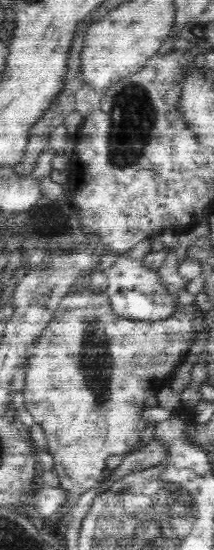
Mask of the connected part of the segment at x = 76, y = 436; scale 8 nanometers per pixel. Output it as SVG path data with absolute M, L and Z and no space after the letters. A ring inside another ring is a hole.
M87 279L82 283L76 282L72 288L70 288L68 294L64 296L56 308L54 316L51 318L46 326L46 330L38 336L38 340L32 342L31 348L28 350L25 364L19 367L19 386L23 392L25 400L25 407L27 411L32 415L32 418L36 424L39 424L44 430L44 436L46 436L46 448L53 456L54 466L53 469L59 478L59 488L65 490L68 493L68 502L63 504L51 517L46 518L46 522L49 526L52 526L56 531L63 526L61 519L64 513L71 510L72 506L80 499L80 496L84 492L88 492L90 488L94 488L98 484L99 480L104 478L104 470L106 470L106 460L110 456L116 456L116 454L125 455L132 452L141 444L141 431L145 426L145 420L142 419L142 414L145 409L144 399L151 394L156 395L161 388L168 386L172 382L172 378L176 367L181 364L182 359L188 353L188 345L193 344L192 338L192 323L194 322L194 307L192 305L178 305L176 310L170 318L166 320L156 320L156 322L148 322L147 320L130 320L128 318L122 318L118 316L111 307L108 300L107 293L92 293L90 287L92 285L91 280Z

